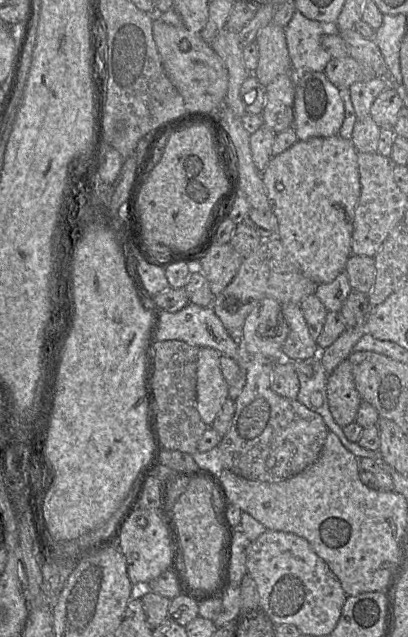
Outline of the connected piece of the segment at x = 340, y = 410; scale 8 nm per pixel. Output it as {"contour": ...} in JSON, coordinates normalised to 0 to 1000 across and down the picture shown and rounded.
{"contour":[[[853,564],[804,589],[799,617],[819,661],[838,672],[870,662],[887,626],[873,611],[865,578]]]}

